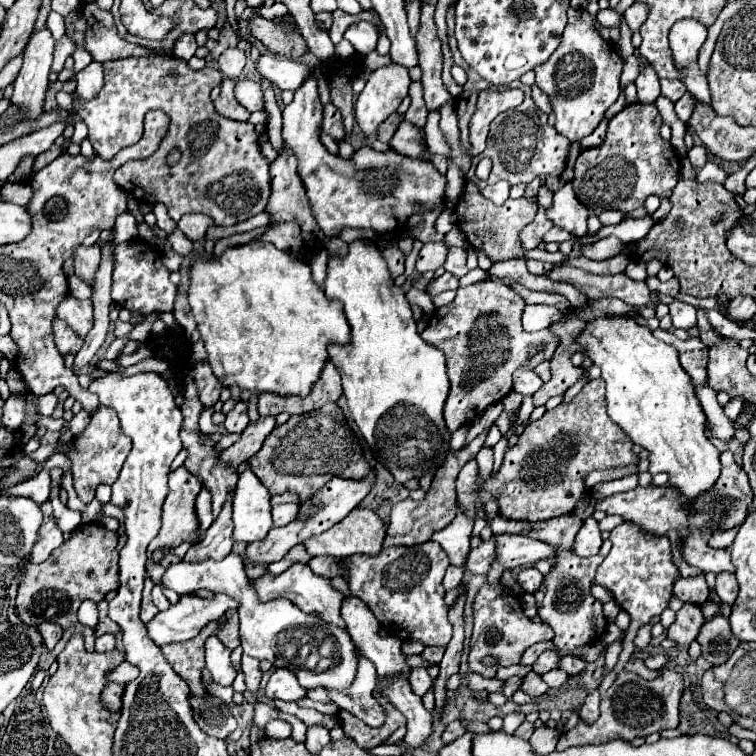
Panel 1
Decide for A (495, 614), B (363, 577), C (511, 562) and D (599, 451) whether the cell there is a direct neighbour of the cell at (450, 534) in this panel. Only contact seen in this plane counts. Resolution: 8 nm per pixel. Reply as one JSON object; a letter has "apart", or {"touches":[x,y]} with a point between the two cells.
{"A":"apart","B":{"touches":[442,549]},"C":"apart","D":{"touches":[465,512]}}

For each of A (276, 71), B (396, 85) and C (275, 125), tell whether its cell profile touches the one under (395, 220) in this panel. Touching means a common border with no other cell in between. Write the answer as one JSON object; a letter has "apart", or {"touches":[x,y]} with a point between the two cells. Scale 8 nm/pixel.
{"A":{"touches":[303,84]},"B":{"touches":[377,150]},"C":{"touches":[281,126]}}

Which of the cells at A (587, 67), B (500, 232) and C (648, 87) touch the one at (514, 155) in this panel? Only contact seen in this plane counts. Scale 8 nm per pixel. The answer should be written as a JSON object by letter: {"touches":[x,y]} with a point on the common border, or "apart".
{"A":{"touches":[562,135]},"B":{"touches":[473,183]},"C":"apart"}

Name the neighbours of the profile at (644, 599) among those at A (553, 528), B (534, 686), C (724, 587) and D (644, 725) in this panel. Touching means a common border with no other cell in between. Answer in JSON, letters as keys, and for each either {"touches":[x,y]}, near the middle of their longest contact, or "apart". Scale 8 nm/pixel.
{"A":{"touches":[597,568]},"B":"apart","C":"apart","D":{"touches":[613,681]}}

